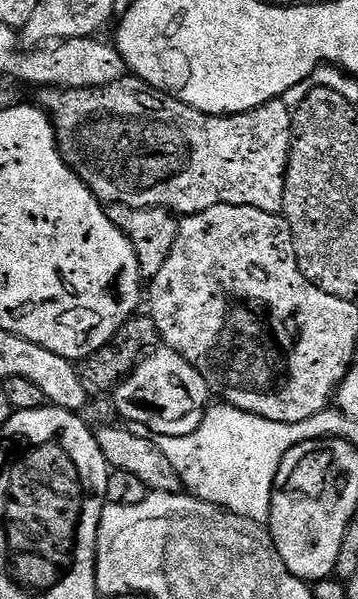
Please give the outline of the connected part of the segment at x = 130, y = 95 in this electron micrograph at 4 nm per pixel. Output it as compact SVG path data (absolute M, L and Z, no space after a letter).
M135 77L101 87L45 87L39 95L39 106L47 111L56 130L60 156L105 205L117 203L134 209L165 207L177 217L197 215L219 203L262 209L271 215L284 210L284 178L291 152L293 112L281 98L237 115L207 115Z

